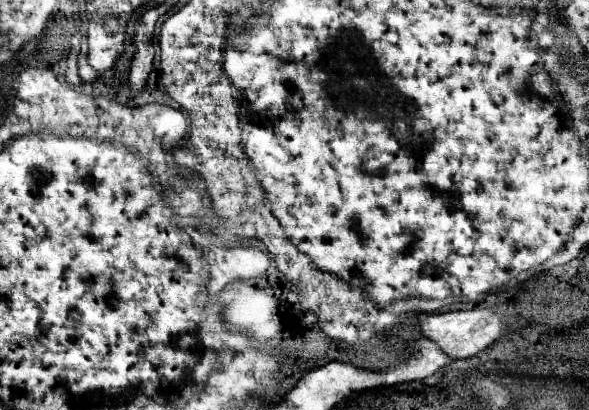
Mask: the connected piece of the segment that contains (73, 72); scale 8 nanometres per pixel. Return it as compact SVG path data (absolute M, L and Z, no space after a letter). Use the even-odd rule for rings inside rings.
M72 52L72 54L70 54L70 58L68 58L66 82L68 82L70 86L78 86L78 84L80 84L80 76L78 76L78 66L76 66L76 52Z

